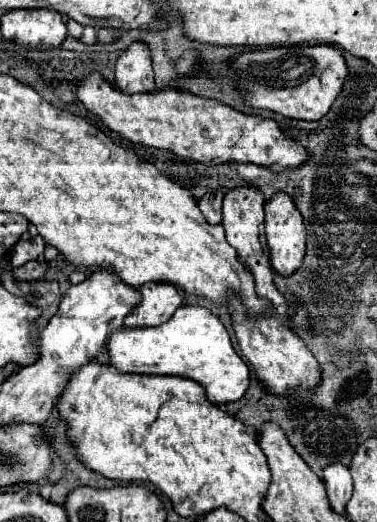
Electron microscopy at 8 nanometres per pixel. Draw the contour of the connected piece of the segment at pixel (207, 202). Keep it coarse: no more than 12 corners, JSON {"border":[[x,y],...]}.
{"border":[[208,192],[198,206],[210,224],[222,220],[224,192]]}

